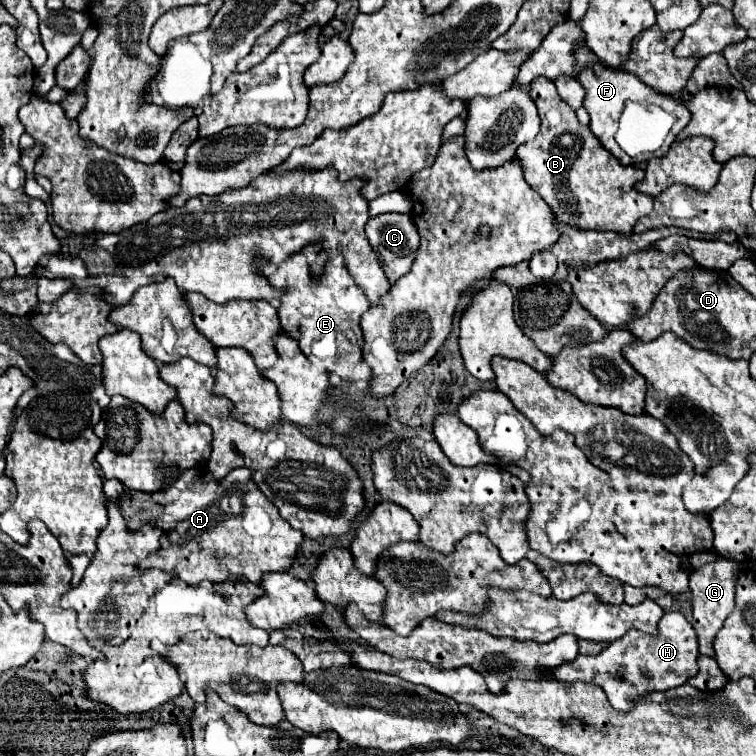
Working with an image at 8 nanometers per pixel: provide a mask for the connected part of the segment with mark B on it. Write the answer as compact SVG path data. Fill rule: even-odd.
M537 77L531 83L529 95L541 117L541 131L533 141L527 141L517 149L525 181L543 197L543 201L547 201L561 223L585 231L631 235L637 219L653 209L653 197L633 189L633 185L643 179L645 171L623 165L619 159L611 157L611 153L599 145L599 139L591 129L579 125L575 111L561 101L553 81Z

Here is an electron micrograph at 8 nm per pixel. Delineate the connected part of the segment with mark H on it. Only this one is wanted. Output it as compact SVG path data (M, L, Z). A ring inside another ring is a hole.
M665 613L659 621L659 631L647 635L631 629L631 633L619 637L599 655L579 655L569 663L555 669L557 681L589 681L601 685L611 705L619 711L631 709L631 703L649 691L667 691L683 685L697 673L697 635L691 623L681 613Z

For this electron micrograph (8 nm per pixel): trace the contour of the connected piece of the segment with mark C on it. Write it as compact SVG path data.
M385 213L385 215L377 215L373 219L367 221L365 225L365 233L369 237L369 243L373 247L373 251L377 253L387 279L391 283L395 283L399 277L407 275L411 269L411 263L415 259L415 251L419 249L419 233L415 229L415 223L411 221L409 215L401 215L401 213Z

